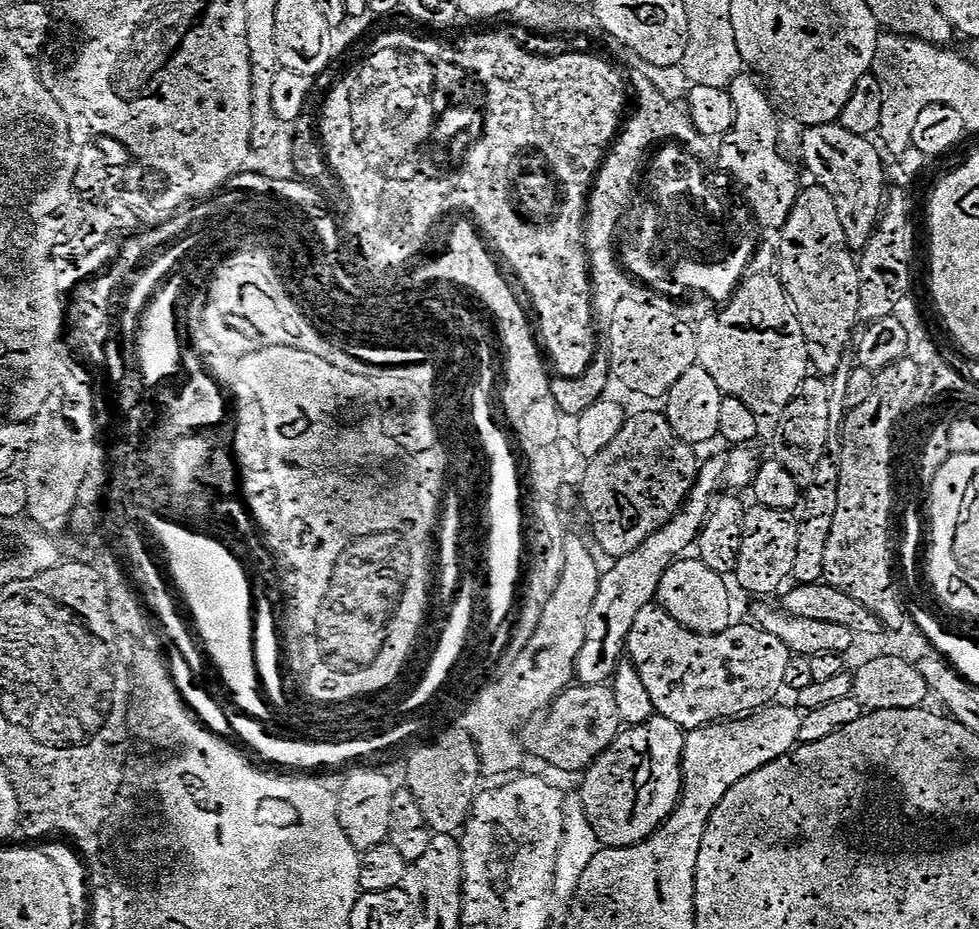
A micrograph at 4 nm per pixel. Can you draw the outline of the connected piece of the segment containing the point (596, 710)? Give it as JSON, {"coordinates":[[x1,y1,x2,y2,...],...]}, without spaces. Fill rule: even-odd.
{"coordinates":[[607,683,565,688,552,701,543,720,540,737,536,740,537,754,546,763,564,772,577,774,583,773,601,754,607,752,622,731,618,702,614,702,614,694]]}

